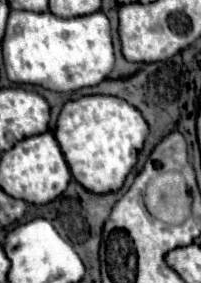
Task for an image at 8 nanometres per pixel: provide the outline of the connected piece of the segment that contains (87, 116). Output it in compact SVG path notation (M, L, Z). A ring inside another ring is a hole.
M91 95L67 101L57 119L55 139L65 155L73 177L93 193L119 191L125 177L137 163L143 141L149 133L147 121L125 99L109 95Z

